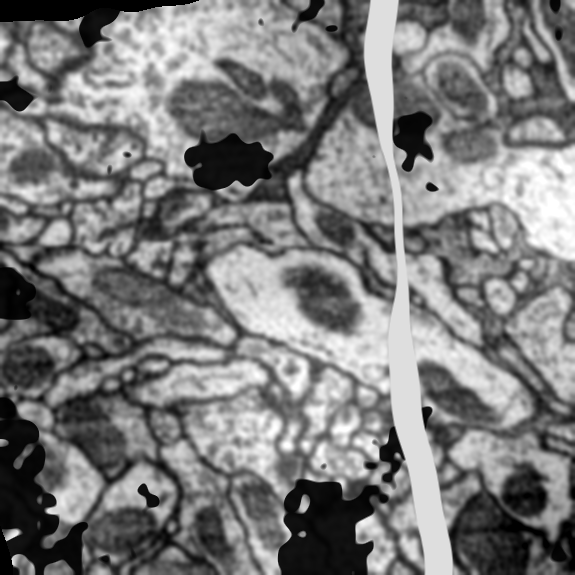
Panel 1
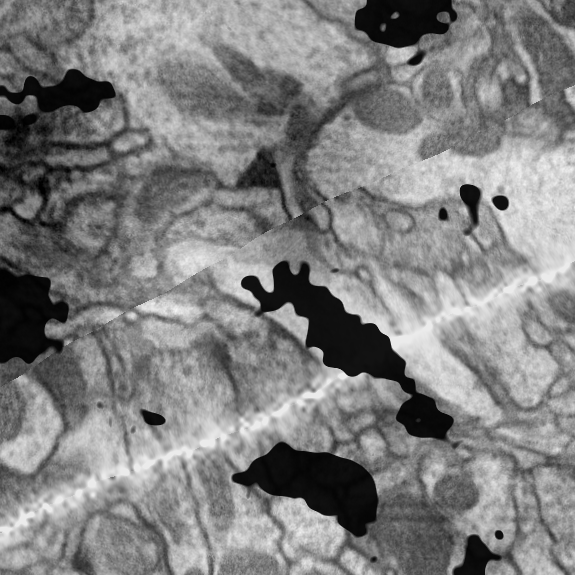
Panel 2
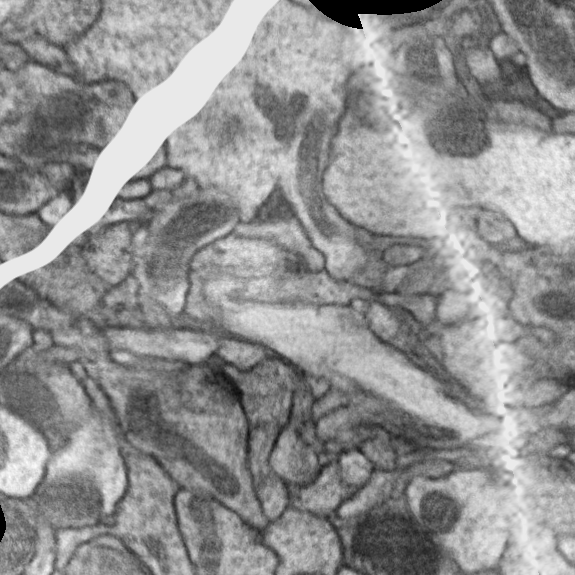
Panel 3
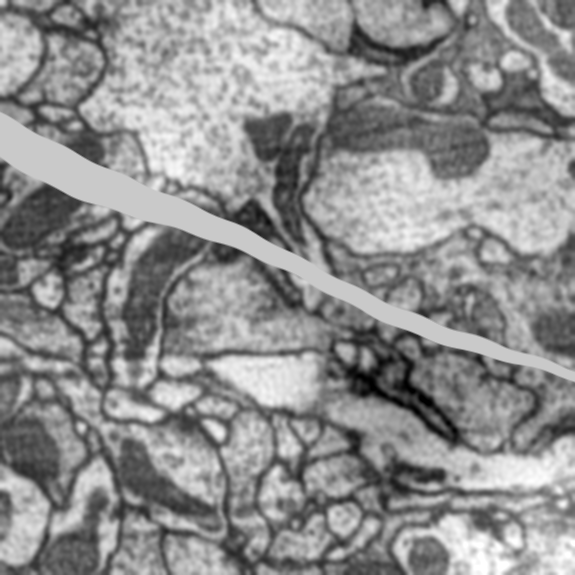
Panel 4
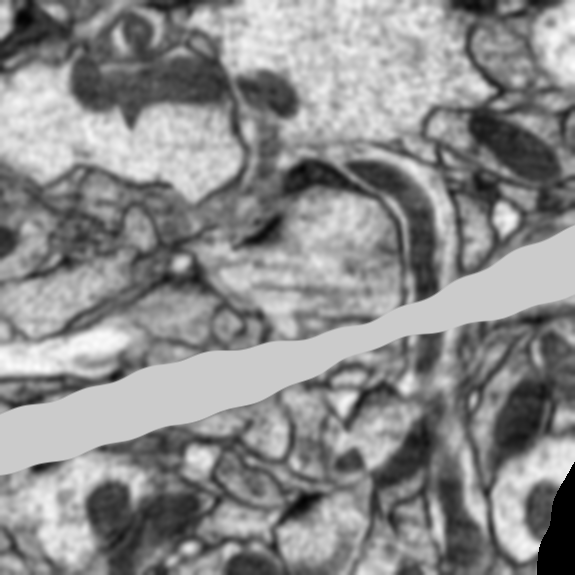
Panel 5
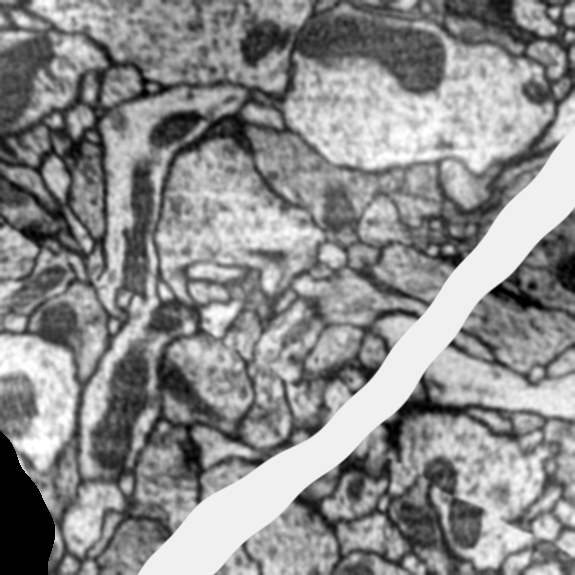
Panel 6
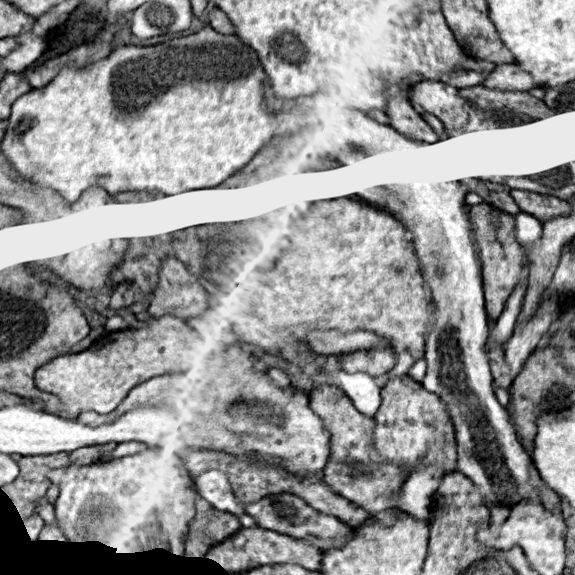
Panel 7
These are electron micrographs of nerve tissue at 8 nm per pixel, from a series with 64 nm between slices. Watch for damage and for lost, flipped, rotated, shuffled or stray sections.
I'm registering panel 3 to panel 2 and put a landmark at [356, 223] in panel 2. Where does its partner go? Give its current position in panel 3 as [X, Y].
[354, 261]

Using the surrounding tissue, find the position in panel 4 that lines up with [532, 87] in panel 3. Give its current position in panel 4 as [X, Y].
[539, 100]

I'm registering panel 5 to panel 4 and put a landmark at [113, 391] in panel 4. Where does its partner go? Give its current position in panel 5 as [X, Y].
[447, 357]

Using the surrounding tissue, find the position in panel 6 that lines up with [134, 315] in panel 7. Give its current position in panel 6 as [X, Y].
[428, 245]

